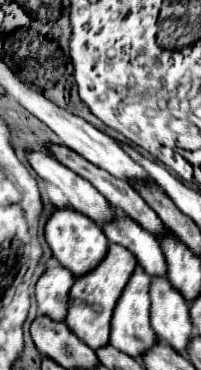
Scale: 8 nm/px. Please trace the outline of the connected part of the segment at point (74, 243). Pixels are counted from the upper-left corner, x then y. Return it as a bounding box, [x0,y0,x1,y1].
[46,208,108,276]

